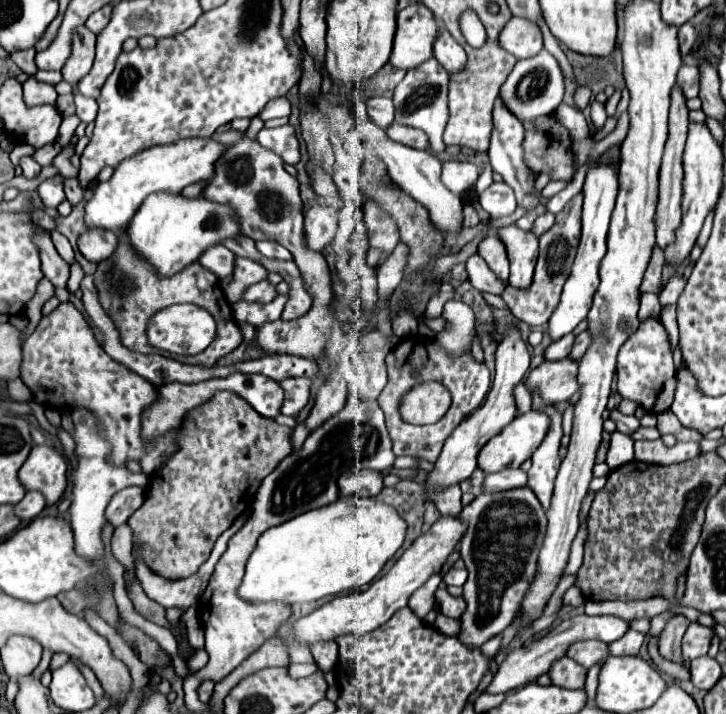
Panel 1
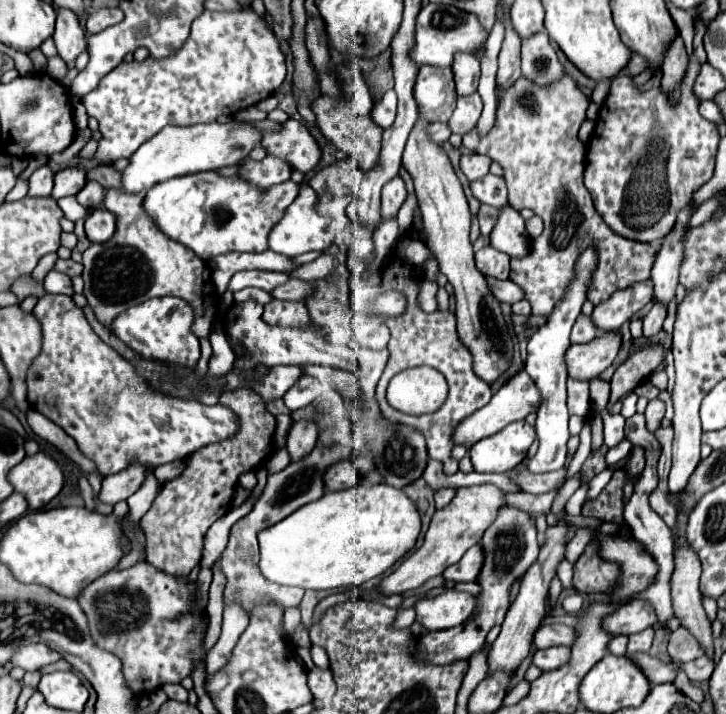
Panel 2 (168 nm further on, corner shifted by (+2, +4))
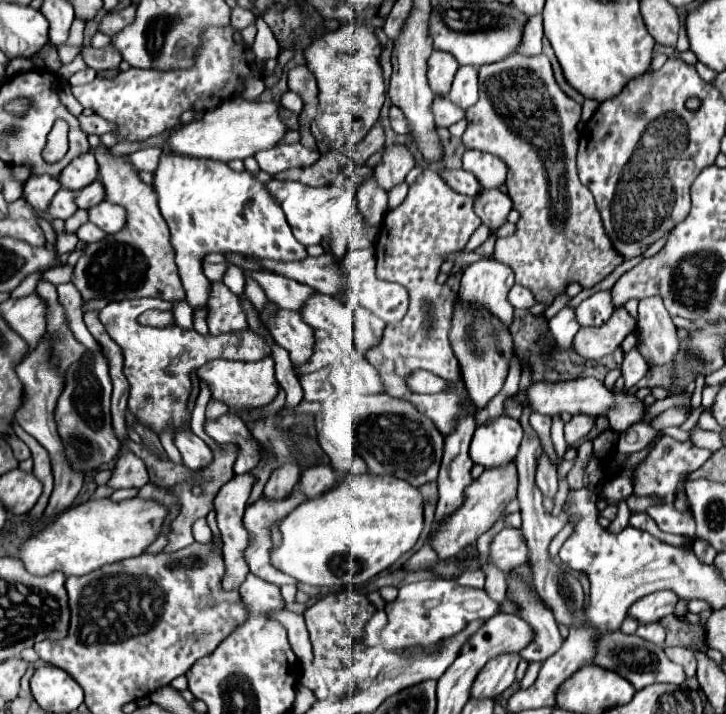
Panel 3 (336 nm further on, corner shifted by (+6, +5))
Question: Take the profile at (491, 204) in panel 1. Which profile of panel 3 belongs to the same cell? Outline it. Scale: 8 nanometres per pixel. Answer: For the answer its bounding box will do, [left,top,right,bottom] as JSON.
[439,168,481,196]

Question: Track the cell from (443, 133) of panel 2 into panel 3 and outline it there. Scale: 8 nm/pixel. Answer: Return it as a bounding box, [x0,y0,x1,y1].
[433,96,465,128]

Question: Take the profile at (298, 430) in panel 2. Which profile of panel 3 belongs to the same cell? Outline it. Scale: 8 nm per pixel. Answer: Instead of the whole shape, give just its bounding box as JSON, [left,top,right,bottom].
[263,464,301,500]

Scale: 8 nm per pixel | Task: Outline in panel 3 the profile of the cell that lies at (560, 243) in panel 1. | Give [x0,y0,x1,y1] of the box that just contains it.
[463,54,623,304]

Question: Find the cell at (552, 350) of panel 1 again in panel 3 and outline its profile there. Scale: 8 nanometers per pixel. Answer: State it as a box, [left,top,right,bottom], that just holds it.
[577,290,613,326]

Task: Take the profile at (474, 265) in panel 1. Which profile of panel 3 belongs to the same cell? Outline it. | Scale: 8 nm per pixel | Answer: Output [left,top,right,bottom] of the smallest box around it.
[509,284,537,308]

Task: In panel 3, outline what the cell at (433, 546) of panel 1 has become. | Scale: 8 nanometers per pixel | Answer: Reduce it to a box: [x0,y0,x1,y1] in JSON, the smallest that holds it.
[433,462,517,558]

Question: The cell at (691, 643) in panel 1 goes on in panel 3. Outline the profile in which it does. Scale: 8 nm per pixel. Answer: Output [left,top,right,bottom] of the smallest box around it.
[665,646,697,678]

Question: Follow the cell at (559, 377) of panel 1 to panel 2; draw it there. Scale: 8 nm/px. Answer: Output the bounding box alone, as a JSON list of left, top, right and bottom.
[565,333,619,381]

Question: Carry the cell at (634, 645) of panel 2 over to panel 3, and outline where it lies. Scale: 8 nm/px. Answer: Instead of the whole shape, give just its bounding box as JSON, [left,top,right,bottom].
[637,622,665,646]

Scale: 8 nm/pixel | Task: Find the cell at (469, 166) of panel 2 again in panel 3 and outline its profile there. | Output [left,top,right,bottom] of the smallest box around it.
[463,150,507,188]

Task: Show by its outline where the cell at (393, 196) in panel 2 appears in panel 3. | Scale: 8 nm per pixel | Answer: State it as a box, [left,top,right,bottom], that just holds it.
[373,144,415,190]

